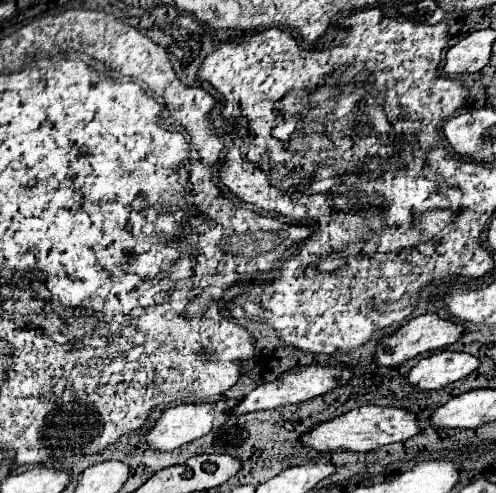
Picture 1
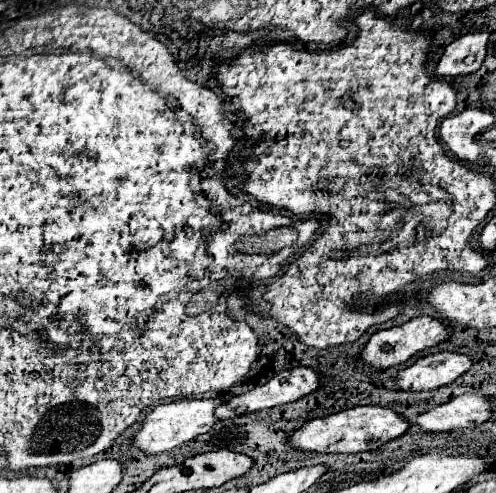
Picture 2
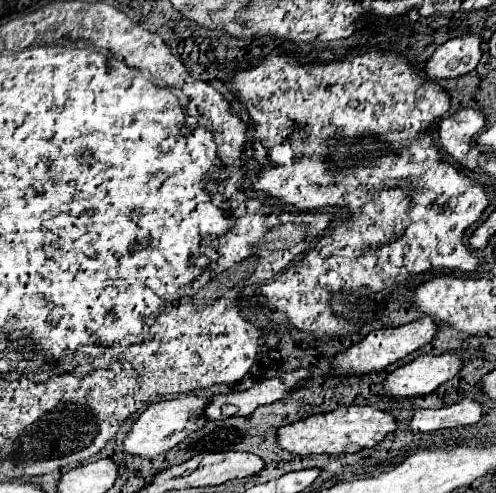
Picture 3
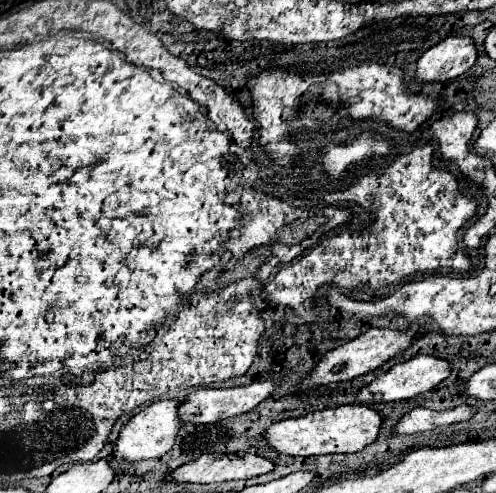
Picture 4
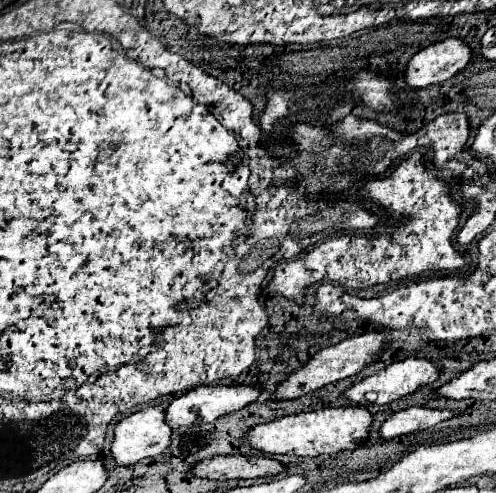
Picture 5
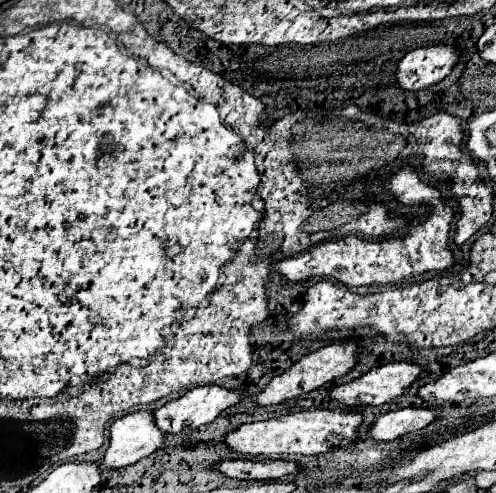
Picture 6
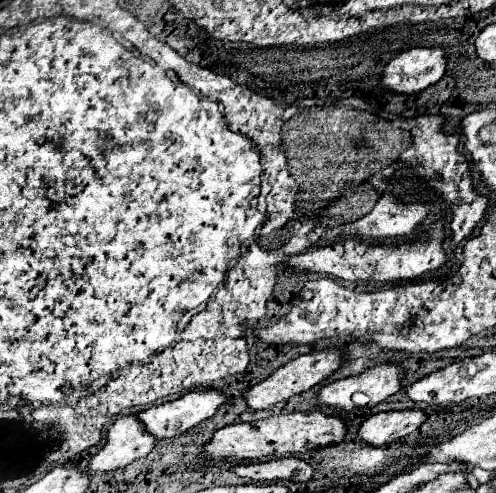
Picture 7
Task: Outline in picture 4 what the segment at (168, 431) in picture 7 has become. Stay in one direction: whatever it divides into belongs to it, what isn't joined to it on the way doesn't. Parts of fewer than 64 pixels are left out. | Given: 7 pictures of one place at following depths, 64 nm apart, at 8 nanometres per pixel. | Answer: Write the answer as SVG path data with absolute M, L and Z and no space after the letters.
M264 380L240 388L200 388L180 406L180 420L192 424L218 422L230 416L246 414L262 400L274 396L278 382Z

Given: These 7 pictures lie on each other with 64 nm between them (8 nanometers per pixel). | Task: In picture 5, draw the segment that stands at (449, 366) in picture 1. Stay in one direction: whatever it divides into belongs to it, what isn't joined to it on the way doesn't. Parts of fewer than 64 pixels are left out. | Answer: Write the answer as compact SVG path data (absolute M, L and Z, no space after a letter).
M406 358L402 362L390 364L386 370L354 384L346 398L356 404L370 404L366 394L374 392L376 400L372 404L390 404L404 396L414 394L418 388L436 382L440 376L440 366L426 358Z

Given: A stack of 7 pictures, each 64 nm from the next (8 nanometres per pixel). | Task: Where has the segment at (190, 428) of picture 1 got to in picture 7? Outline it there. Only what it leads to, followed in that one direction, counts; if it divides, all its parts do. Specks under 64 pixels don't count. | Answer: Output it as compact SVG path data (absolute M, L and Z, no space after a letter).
M138 416L118 418L106 436L106 446L92 456L90 472L110 472L128 466L132 460L146 456L156 444L156 438L140 424Z

